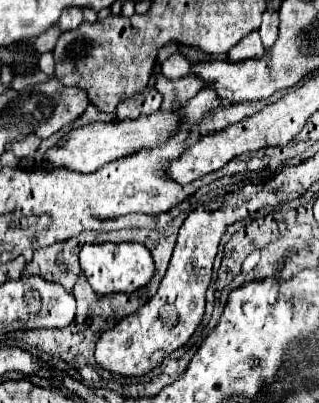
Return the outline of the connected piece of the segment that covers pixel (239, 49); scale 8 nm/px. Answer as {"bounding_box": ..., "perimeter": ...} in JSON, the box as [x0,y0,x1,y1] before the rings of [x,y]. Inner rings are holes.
{"bounding_box":[227,30,265,62],"perimeter":[[[253,30],[249,32],[239,44],[235,44],[227,56],[231,62],[241,62],[241,60],[249,60],[249,58],[261,58],[265,54],[265,46],[261,44],[259,32]]]}

